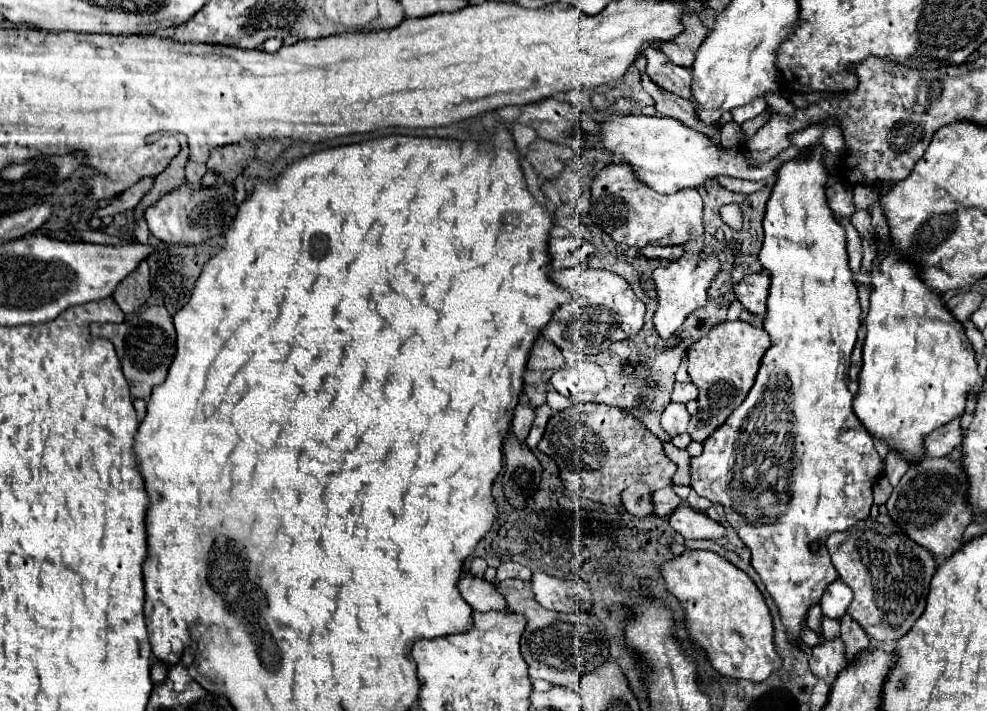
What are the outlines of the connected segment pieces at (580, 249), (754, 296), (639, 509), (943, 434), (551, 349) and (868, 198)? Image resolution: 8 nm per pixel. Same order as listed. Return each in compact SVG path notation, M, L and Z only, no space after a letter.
M577 237L549 239L549 255L551 255L551 269L557 271L587 263L595 255L595 247Z
M753 273L745 275L735 285L735 297L753 315L765 315L765 301L769 293L769 275L767 273Z
M633 483L621 493L623 507L631 515L637 515L637 517L645 517L645 515L653 513L649 497L651 497L651 489L645 483Z
M953 419L951 423L939 427L937 431L925 437L927 457L947 457L955 447L961 445L961 441L963 441L963 433L959 427L959 419Z
M537 337L535 345L533 345L533 351L529 351L529 359L527 359L527 367L529 369L541 369L541 371L547 371L547 369L561 369L565 363L561 351L551 343L547 341L545 337Z
M855 185L853 187L853 205L855 205L855 209L869 211L875 205L877 197L879 197L877 189L871 189L871 187L865 187L865 185Z

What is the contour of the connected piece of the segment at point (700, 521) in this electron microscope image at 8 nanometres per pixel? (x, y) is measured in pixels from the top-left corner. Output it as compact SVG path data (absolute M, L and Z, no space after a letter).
M689 505L677 507L673 517L669 517L669 523L685 539L719 539L725 535L723 525L711 521L705 513L693 511Z

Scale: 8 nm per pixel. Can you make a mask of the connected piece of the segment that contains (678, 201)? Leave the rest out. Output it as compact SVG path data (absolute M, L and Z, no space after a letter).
M607 165L597 173L597 177L589 185L591 189L591 219L597 227L601 227L613 241L625 243L629 247L643 249L645 245L685 245L703 235L703 199L696 188L684 188L675 195L661 195L653 189L645 187L635 179L627 165Z

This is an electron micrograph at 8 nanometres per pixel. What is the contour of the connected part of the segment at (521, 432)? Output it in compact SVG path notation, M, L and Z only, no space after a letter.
M523 401L515 407L511 431L517 435L517 439L525 439L529 435L533 419L535 419L535 407L531 407L527 401Z

